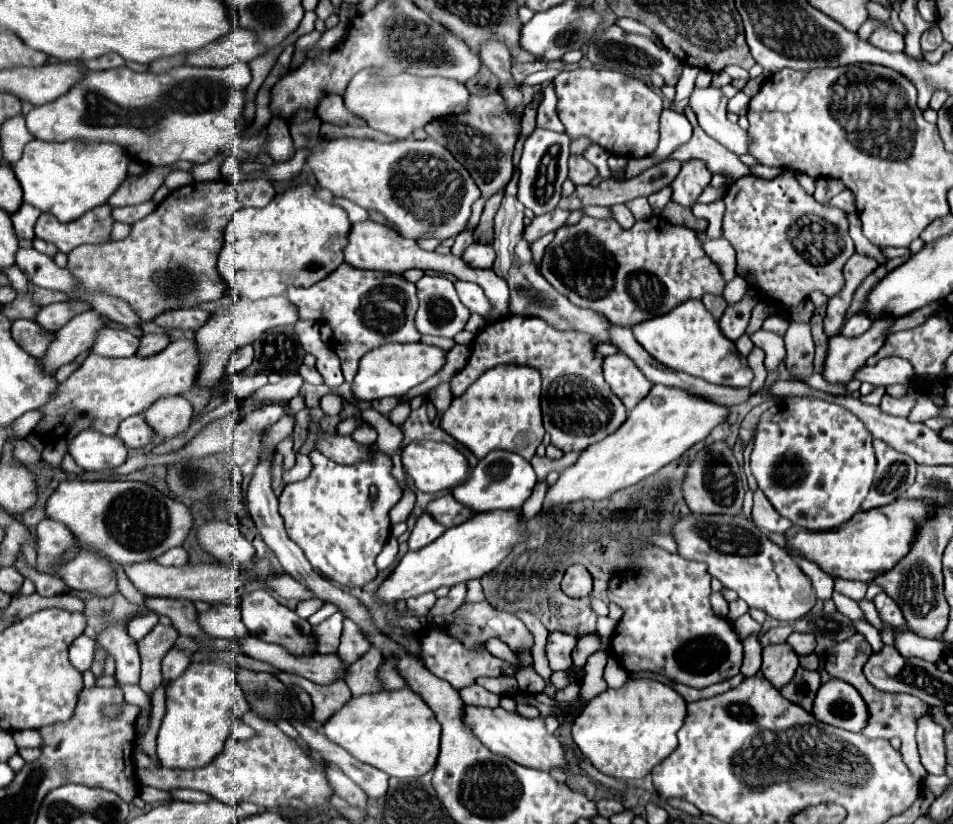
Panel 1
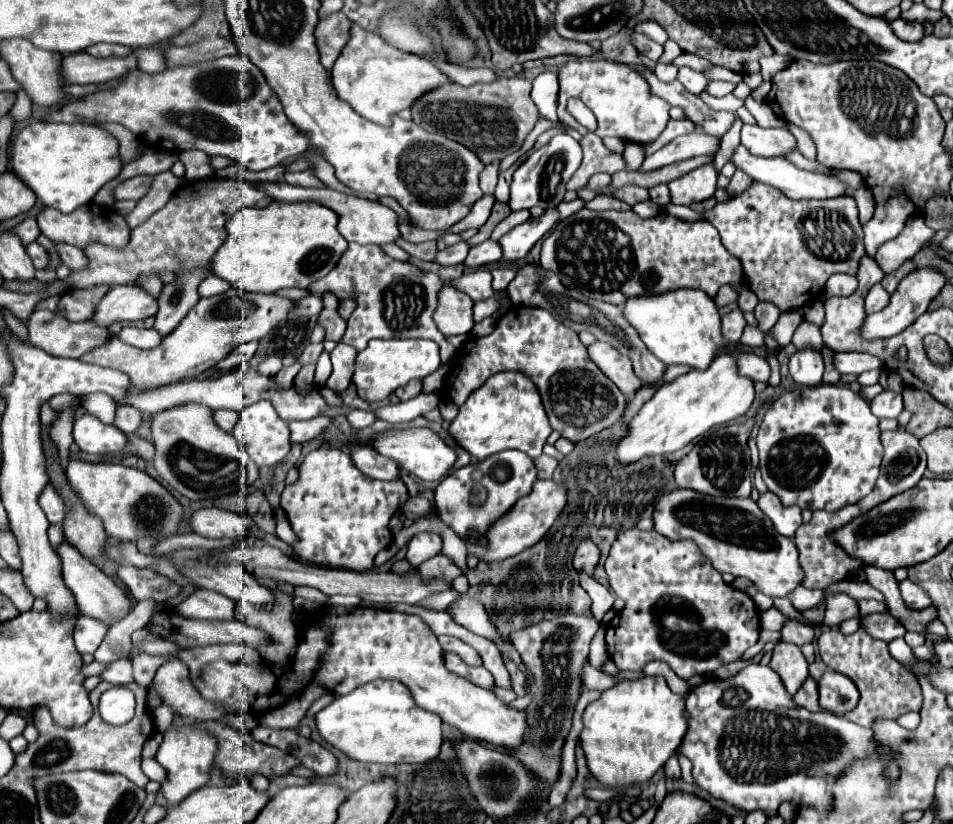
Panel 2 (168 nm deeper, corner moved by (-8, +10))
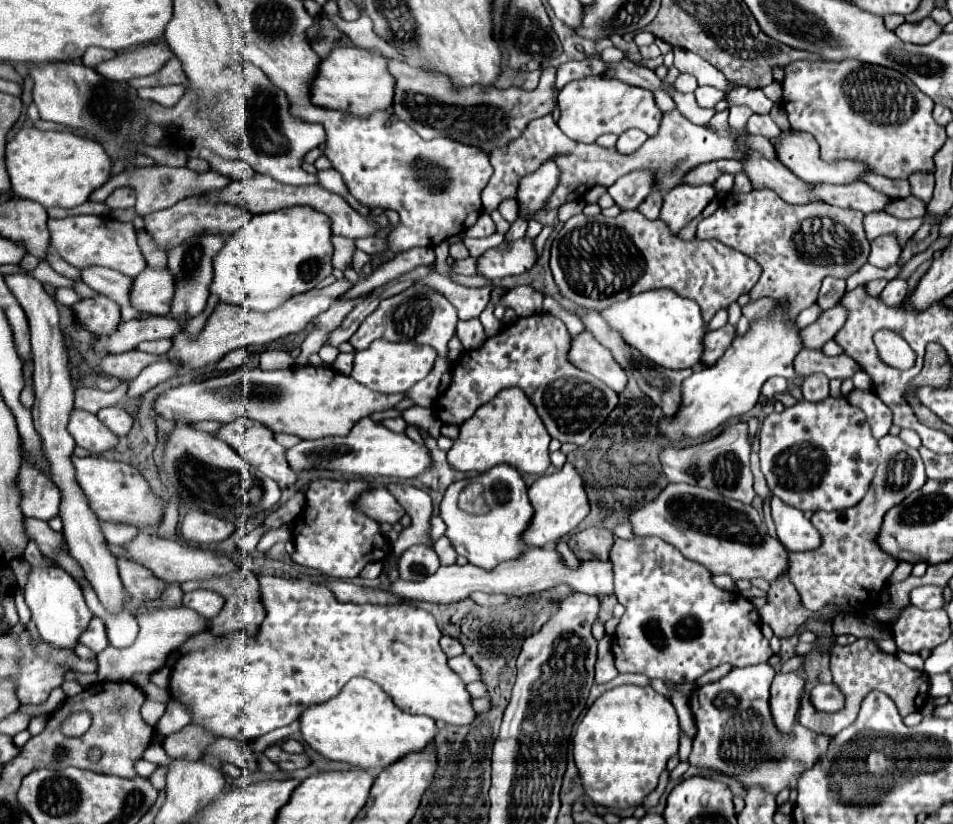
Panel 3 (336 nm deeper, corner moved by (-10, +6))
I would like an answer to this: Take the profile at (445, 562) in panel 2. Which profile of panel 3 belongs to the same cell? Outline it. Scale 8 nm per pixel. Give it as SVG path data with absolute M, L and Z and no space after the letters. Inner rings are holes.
M442 536L442 538L434 544L434 550L438 552L438 556L440 556L440 564L442 564L442 566L452 566L452 564L456 564L458 554L456 554L454 546L450 544L450 540L448 540L446 536Z

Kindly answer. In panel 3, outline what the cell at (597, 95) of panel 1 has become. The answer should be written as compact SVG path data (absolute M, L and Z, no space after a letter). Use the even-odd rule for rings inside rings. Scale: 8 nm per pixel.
M586 76L566 84L558 94L558 104L560 104L558 126L566 136L584 144L596 142L596 138L602 134L620 136L630 128L638 128L648 136L656 136L664 116L664 112L656 106L654 94L650 90L636 88L608 76Z

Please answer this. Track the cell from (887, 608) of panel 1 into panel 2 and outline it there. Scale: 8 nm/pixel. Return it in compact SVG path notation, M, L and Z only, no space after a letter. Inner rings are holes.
M902 580L900 592L902 592L904 602L914 610L922 610L922 608L930 606L930 602L932 602L932 600L928 600L928 594L924 594L924 588L920 588L918 584L912 584L912 580Z

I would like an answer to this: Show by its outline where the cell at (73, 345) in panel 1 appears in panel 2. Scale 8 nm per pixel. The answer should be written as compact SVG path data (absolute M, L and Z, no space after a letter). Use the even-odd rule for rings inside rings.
M122 284L110 288L110 292L102 298L96 308L94 322L100 326L110 326L112 322L132 322L144 320L148 316L156 316L158 300L148 294L138 284Z

